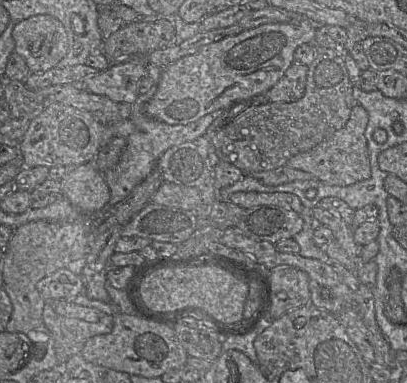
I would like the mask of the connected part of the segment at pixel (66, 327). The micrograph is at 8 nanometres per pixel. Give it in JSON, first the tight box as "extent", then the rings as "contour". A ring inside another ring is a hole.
{"extent":[43,302,114,366],"contour":[[[46,302],[43,309],[43,320],[54,339],[56,355],[61,366],[70,356],[70,350],[77,344],[97,335],[111,333],[114,314],[103,314],[98,322],[92,323],[76,318],[67,318],[57,314],[54,302]]]}

